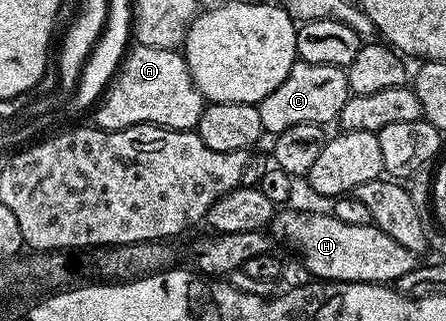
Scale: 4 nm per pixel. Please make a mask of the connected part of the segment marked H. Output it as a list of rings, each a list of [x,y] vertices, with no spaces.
[[[281,209],[272,219],[270,234],[276,240],[284,238],[290,249],[297,250],[305,268],[312,273],[309,275],[316,280],[395,284],[418,265],[418,256],[410,248],[398,244],[378,227],[346,224],[331,212],[307,214],[304,210]]]

